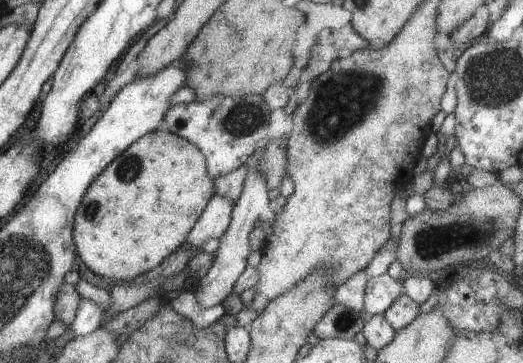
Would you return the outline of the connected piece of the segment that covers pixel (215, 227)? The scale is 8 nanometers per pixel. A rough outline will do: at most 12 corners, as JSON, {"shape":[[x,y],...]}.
{"shape":[[215,193],[184,246],[204,252],[228,229],[234,201]]}

